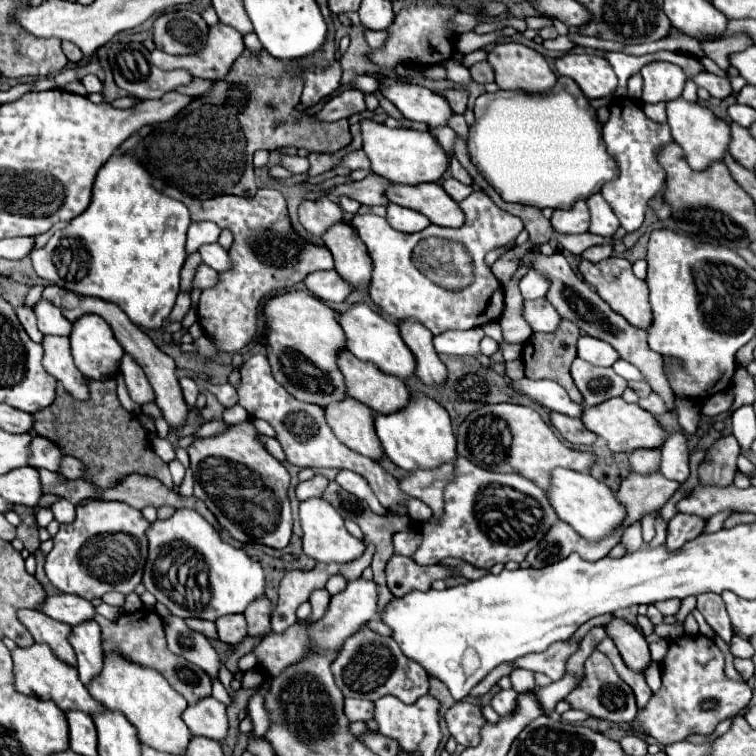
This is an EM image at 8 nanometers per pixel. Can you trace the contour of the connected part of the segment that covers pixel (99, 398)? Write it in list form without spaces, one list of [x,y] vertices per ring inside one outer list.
[[[109,378],[105,382],[87,380],[91,398],[87,402],[79,402],[71,398],[61,384],[57,384],[57,398],[49,408],[35,412],[35,432],[43,438],[49,438],[53,444],[61,448],[63,454],[79,458],[85,466],[83,478],[99,490],[107,490],[117,486],[129,474],[143,474],[157,478],[167,488],[173,488],[169,466],[153,452],[149,444],[147,432],[141,428],[135,414],[127,412],[115,392],[115,380]]]

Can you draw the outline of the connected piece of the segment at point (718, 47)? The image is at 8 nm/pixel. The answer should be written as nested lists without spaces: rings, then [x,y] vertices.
[[[743,34],[743,36],[727,36],[727,38],[717,38],[717,40],[707,40],[707,42],[703,42],[703,50],[705,50],[705,54],[713,60],[713,62],[717,62],[723,70],[729,70],[729,56],[731,54],[735,54],[735,52],[741,52],[741,50],[745,50],[747,46],[751,46],[753,44],[753,40],[747,36],[747,34]]]

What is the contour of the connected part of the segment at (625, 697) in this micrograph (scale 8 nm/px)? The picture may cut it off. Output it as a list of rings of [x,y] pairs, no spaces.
[[[597,650],[585,662],[585,680],[565,700],[575,710],[585,710],[595,718],[609,722],[633,722],[637,714],[637,702],[633,690],[627,684],[623,684],[623,680],[617,676],[615,668],[607,660],[607,656],[599,654]]]

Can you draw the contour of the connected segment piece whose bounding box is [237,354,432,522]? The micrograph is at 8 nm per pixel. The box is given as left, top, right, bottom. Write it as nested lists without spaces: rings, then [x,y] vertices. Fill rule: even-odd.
[[[255,354],[243,364],[241,382],[237,386],[237,404],[243,406],[251,418],[263,418],[275,428],[277,440],[281,442],[281,446],[287,454],[287,460],[291,464],[301,466],[301,468],[347,468],[347,470],[353,470],[353,472],[361,474],[363,478],[367,478],[367,482],[373,488],[377,500],[385,508],[389,508],[397,502],[403,502],[409,516],[415,521],[425,522],[432,516],[432,510],[426,504],[403,496],[403,492],[397,486],[397,480],[387,470],[383,470],[377,460],[371,460],[371,458],[367,458],[359,452],[349,450],[345,444],[341,444],[335,438],[335,434],[331,432],[331,428],[327,426],[327,422],[323,418],[323,410],[319,406],[293,398],[273,378],[269,362],[263,354]]]

